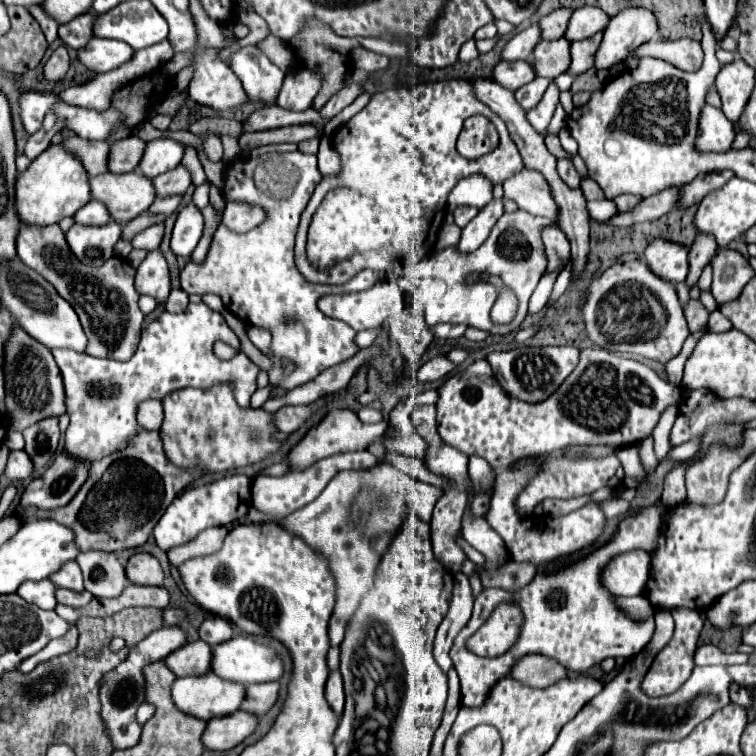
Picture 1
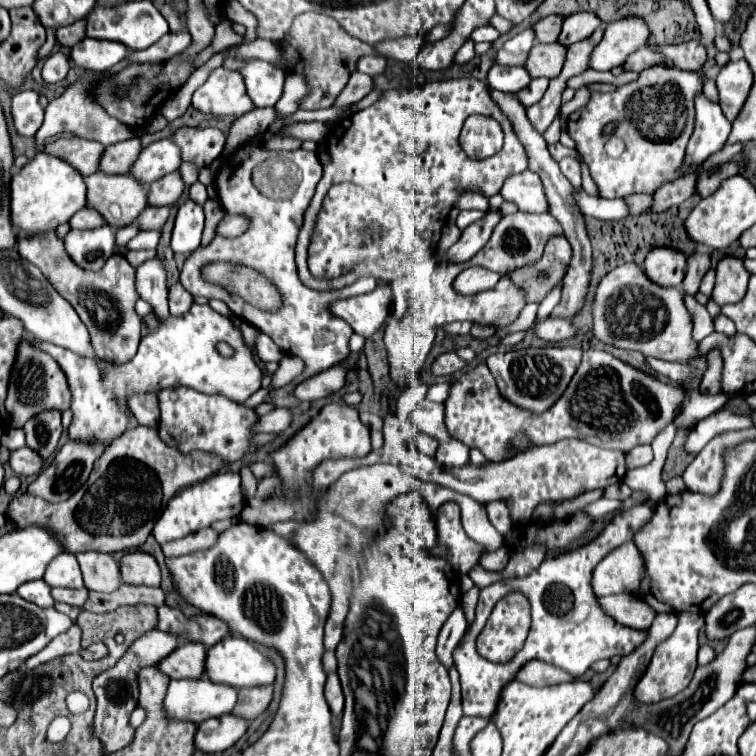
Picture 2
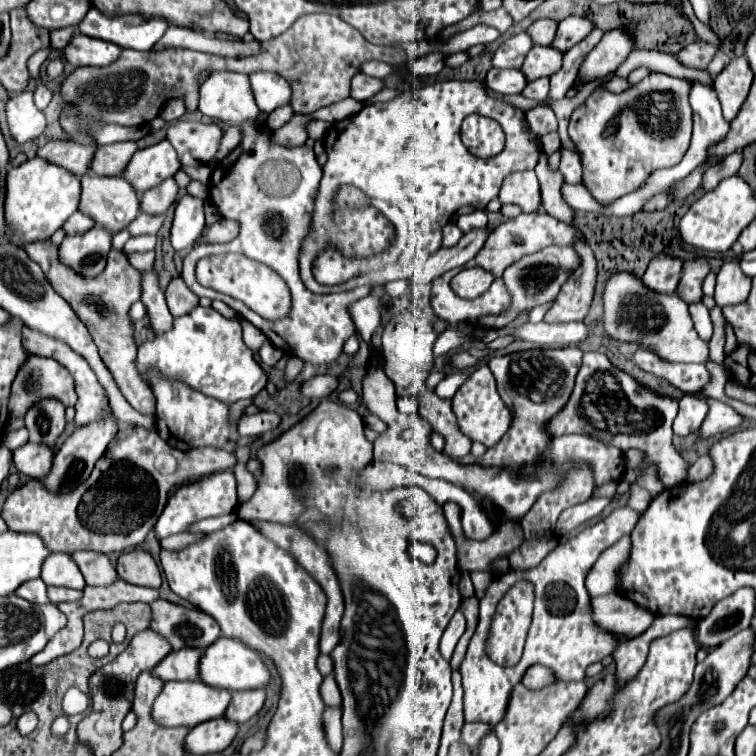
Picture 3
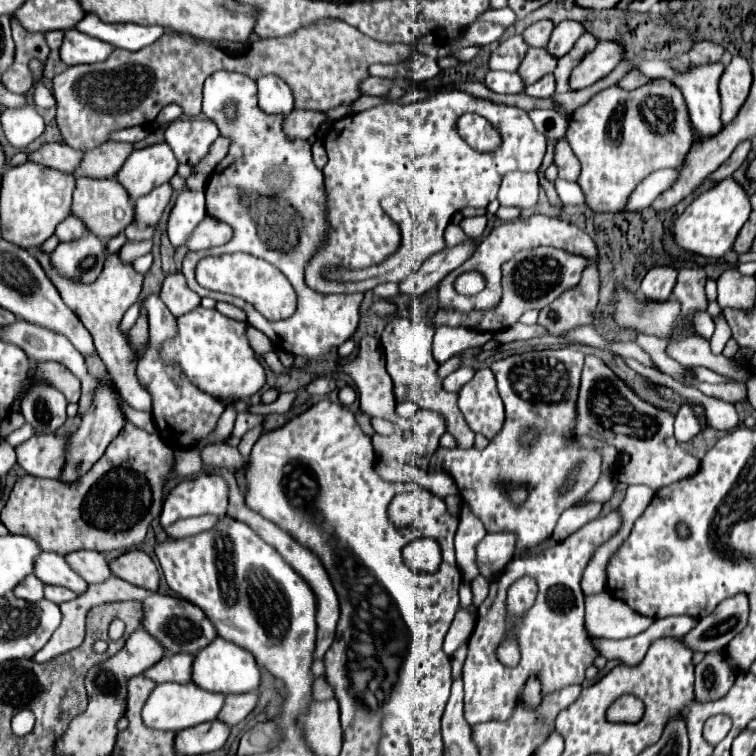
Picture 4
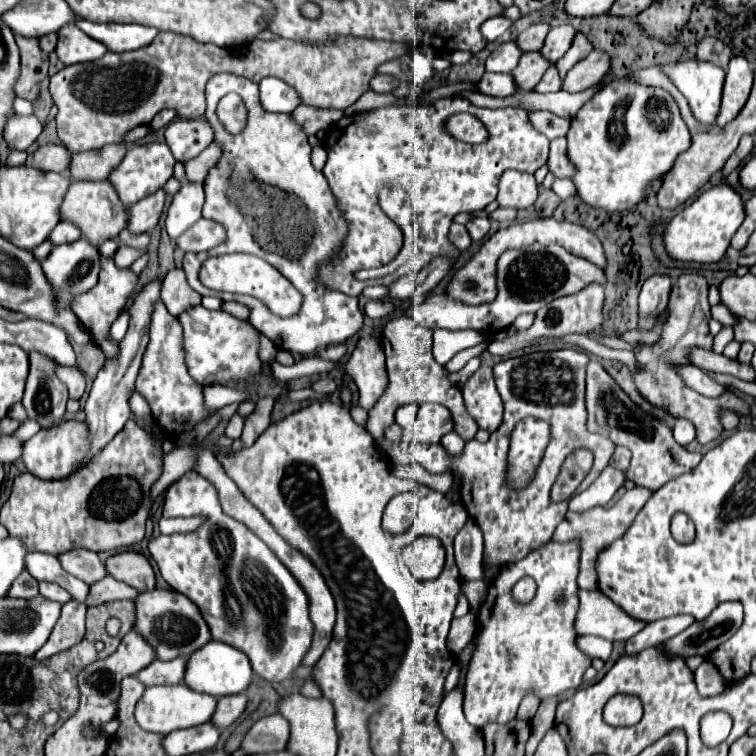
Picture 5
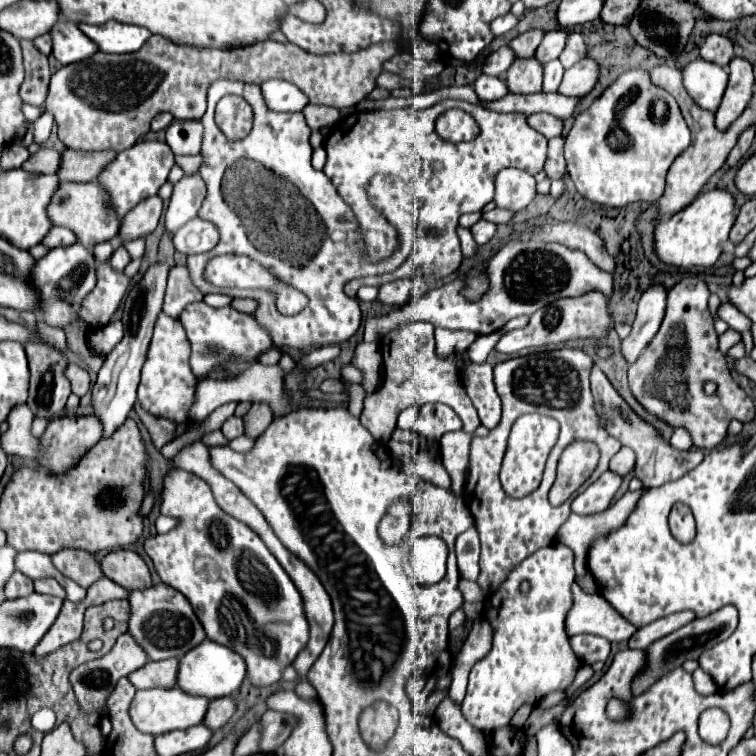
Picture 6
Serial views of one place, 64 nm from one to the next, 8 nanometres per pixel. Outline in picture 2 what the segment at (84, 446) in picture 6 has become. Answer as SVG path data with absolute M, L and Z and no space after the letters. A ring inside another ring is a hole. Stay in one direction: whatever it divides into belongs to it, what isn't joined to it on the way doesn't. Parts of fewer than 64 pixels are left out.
M24 446L10 454L10 468L18 476L36 476L44 468L44 460L32 448Z

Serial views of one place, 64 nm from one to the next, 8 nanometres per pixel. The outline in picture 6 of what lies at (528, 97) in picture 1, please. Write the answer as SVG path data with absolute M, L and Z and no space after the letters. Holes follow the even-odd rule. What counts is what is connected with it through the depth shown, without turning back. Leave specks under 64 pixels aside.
M552 60L544 66L544 92L556 92L564 74L564 66L560 60Z

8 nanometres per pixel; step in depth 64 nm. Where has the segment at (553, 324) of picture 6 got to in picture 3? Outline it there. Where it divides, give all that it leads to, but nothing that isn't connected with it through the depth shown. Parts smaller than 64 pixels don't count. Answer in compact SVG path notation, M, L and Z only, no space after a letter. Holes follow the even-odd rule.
M586 242L576 244L576 252L582 258L578 272L572 272L568 284L560 290L554 304L544 316L544 322L582 322L590 310L596 286L596 258Z

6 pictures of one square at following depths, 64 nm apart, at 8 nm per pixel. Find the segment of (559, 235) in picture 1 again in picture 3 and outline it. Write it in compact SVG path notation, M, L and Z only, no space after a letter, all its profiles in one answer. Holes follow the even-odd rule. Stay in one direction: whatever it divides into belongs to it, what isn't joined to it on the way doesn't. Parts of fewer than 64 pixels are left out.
M556 246L542 248L536 254L528 254L526 260L514 262L510 268L504 270L504 284L508 288L512 304L510 304L510 308L500 312L498 316L488 316L486 318L486 328L502 328L502 326L510 324L520 312L532 310L534 306L540 306L540 304L546 304L546 302L552 302L558 296L560 288L566 284L568 276L578 266L580 266L580 256L576 254L574 248L556 248Z

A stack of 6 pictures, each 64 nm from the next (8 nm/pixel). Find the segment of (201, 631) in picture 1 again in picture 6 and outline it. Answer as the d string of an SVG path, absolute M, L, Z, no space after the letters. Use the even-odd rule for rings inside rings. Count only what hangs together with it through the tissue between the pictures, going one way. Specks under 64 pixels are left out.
M154 584L146 590L132 590L128 594L128 602L130 602L128 634L140 644L148 660L182 658L188 650L192 650L206 638L204 628L196 618L186 596L182 596L168 584Z

